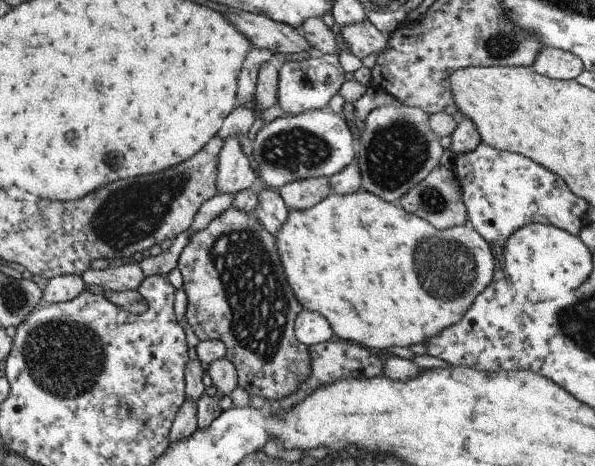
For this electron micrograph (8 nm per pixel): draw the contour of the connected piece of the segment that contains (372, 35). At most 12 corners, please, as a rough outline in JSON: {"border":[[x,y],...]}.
{"border":[[368,20],[341,26],[350,53],[362,59],[389,44]]}

